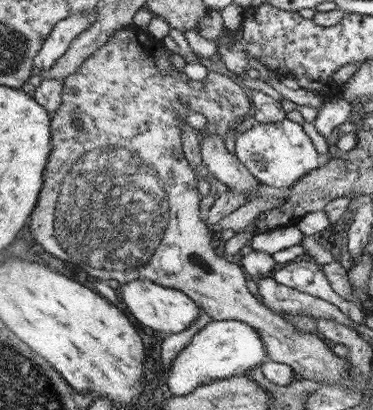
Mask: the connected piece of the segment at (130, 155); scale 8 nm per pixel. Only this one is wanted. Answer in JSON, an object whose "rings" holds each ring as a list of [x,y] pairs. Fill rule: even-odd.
{"rings":[[[134,25],[122,26],[122,28],[114,30],[114,34],[110,36],[108,42],[102,44],[85,62],[82,62],[77,72],[65,78],[64,86],[62,86],[60,106],[56,109],[54,117],[51,118],[50,141],[52,141],[52,146],[50,146],[48,162],[46,162],[44,182],[42,182],[42,190],[40,190],[40,196],[38,196],[38,202],[36,202],[36,209],[32,212],[30,226],[28,226],[34,242],[36,242],[36,245],[40,244],[46,252],[50,252],[50,254],[54,254],[54,256],[60,258],[66,264],[74,266],[72,274],[75,277],[79,275],[81,270],[85,270],[89,275],[104,282],[114,278],[114,280],[118,280],[123,285],[134,280],[152,280],[152,282],[159,283],[160,286],[174,287],[176,290],[184,291],[184,294],[187,294],[200,308],[204,308],[214,321],[238,320],[246,322],[248,326],[252,326],[260,334],[260,338],[264,342],[268,360],[288,364],[288,366],[292,367],[294,373],[300,374],[304,379],[317,381],[320,384],[348,385],[350,387],[350,379],[352,378],[350,378],[350,370],[348,370],[350,362],[348,362],[347,358],[336,356],[332,352],[332,348],[324,344],[320,336],[296,329],[295,324],[288,317],[278,315],[264,303],[259,302],[248,289],[246,285],[248,276],[240,265],[233,263],[228,258],[224,259],[215,254],[212,247],[214,231],[207,226],[204,220],[205,215],[200,210],[200,199],[202,196],[199,194],[194,169],[190,166],[184,154],[180,121],[182,121],[182,117],[186,119],[193,112],[201,112],[207,118],[207,122],[204,129],[197,130],[199,140],[202,140],[204,133],[214,133],[225,140],[231,134],[238,136],[240,130],[244,129],[244,118],[249,118],[248,112],[251,104],[250,98],[246,95],[244,89],[236,84],[234,80],[228,78],[228,76],[223,76],[215,70],[209,71],[207,78],[202,81],[203,88],[201,90],[192,88],[188,83],[189,80],[184,73],[176,72],[175,67],[170,63],[170,51],[164,46],[162,40],[156,40],[156,38],[148,36],[144,29],[136,28]],[[74,120],[80,120],[84,124],[82,131],[74,125]]]}

